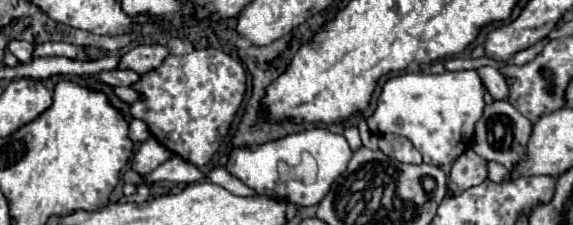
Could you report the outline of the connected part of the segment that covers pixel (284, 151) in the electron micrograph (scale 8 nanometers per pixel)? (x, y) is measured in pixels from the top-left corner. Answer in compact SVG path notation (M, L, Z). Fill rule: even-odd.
M312 128L312 130L304 130L268 144L262 144L256 150L236 148L230 152L230 160L226 168L232 174L236 174L236 178L240 178L254 192L278 196L302 208L302 206L316 206L328 194L334 180L342 176L342 172L346 172L350 158L352 158L352 150L344 136L332 134L330 130L324 130L324 128ZM302 160L310 162L317 168L316 180L312 184L304 182L304 178L294 170Z

